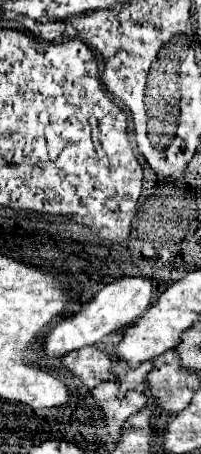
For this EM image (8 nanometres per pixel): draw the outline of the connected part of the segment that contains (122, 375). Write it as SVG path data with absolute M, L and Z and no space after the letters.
M148 360L144 364L140 364L138 368L130 368L126 362L122 362L118 366L118 380L120 380L120 388L122 390L140 390L146 392L148 390L148 382L146 382L146 374L154 368L154 362Z

